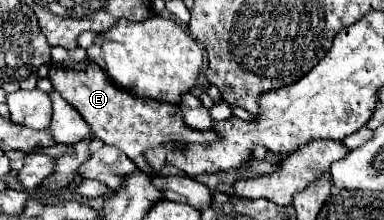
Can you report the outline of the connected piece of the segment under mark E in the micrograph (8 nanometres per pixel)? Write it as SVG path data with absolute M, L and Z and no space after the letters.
M87 62L83 70L51 66L49 80L53 84L53 90L59 92L89 124L93 136L107 146L115 146L123 150L137 164L139 170L147 170L147 160L143 158L143 152L167 140L173 140L177 144L187 144L187 142L207 144L217 138L217 134L213 134L211 130L203 132L183 126L183 118L179 118L177 106L167 102L155 102L151 98L137 98L129 90L123 90L103 70L99 70L95 62Z

